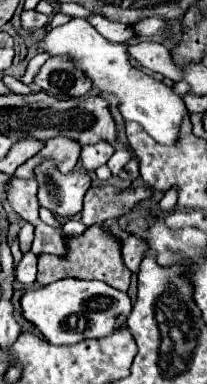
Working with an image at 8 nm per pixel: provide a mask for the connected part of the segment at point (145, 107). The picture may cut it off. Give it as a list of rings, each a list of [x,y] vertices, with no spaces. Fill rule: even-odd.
[[[72,18],[68,24],[48,30],[46,36],[38,42],[38,50],[50,54],[50,58],[66,56],[86,78],[90,78],[94,90],[98,90],[100,94],[116,96],[118,110],[124,120],[138,122],[160,144],[174,144],[186,106],[182,98],[174,94],[164,82],[154,80],[140,68],[134,68],[130,64],[128,48],[130,44],[116,44],[106,40],[84,18]]]

